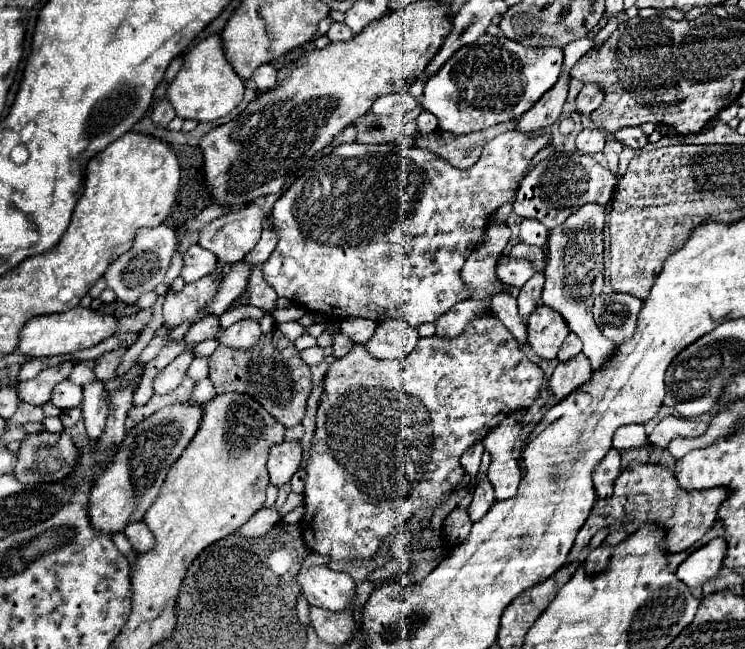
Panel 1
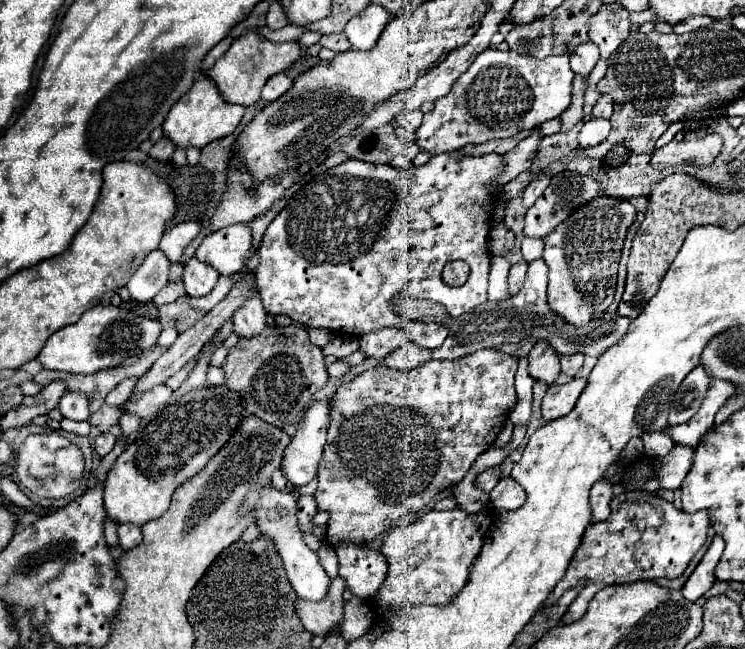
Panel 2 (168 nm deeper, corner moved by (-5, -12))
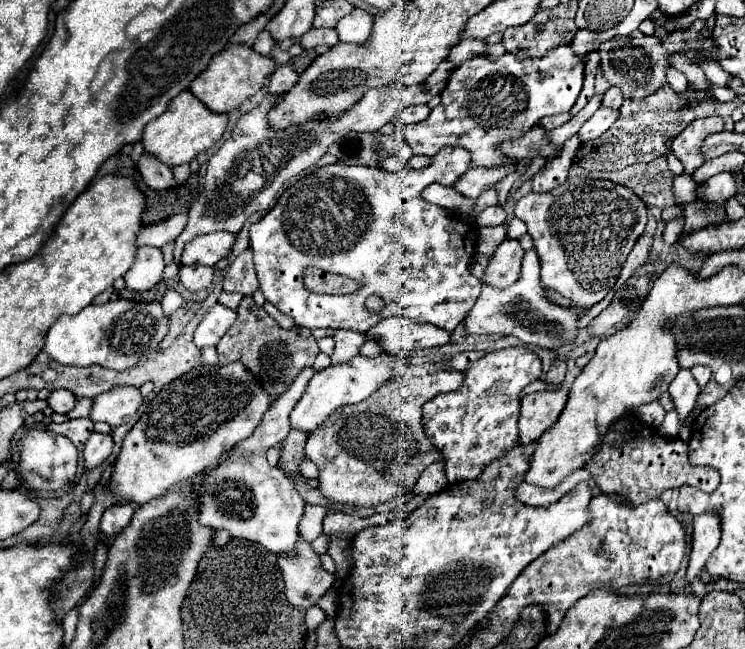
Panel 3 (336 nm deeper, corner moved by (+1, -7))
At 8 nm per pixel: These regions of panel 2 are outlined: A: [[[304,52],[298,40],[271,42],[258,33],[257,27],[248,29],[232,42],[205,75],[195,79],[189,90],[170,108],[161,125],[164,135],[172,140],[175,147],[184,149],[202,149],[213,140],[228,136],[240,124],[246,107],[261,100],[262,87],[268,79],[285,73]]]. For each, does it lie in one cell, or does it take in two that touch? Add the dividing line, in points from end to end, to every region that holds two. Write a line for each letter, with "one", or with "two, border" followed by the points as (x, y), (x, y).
A: two, border (205, 75), (213, 81), (220, 93), (228, 101), (240, 103), (245, 107)

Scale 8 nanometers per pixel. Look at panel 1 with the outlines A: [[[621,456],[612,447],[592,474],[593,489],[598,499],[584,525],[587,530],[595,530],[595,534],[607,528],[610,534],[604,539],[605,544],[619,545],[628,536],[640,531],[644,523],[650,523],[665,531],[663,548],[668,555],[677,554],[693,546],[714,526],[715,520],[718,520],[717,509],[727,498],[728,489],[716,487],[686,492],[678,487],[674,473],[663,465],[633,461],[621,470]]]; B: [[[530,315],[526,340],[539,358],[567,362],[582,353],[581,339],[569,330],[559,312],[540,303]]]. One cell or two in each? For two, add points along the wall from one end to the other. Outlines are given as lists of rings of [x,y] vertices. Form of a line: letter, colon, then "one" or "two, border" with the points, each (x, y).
A: two, border (622, 470), (612, 483), (612, 494), (598, 499)
B: two, border (569, 330), (556, 353), (556, 357)

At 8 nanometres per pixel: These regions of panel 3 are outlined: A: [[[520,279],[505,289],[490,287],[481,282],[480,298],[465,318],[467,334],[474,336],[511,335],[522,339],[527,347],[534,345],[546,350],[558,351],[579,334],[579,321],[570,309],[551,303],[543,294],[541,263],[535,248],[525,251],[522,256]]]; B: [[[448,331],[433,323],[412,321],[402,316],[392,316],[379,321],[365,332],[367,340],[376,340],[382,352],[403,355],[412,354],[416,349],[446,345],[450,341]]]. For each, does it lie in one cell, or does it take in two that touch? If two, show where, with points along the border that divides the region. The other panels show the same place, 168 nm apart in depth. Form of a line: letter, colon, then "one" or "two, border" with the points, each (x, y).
A: one
B: one

